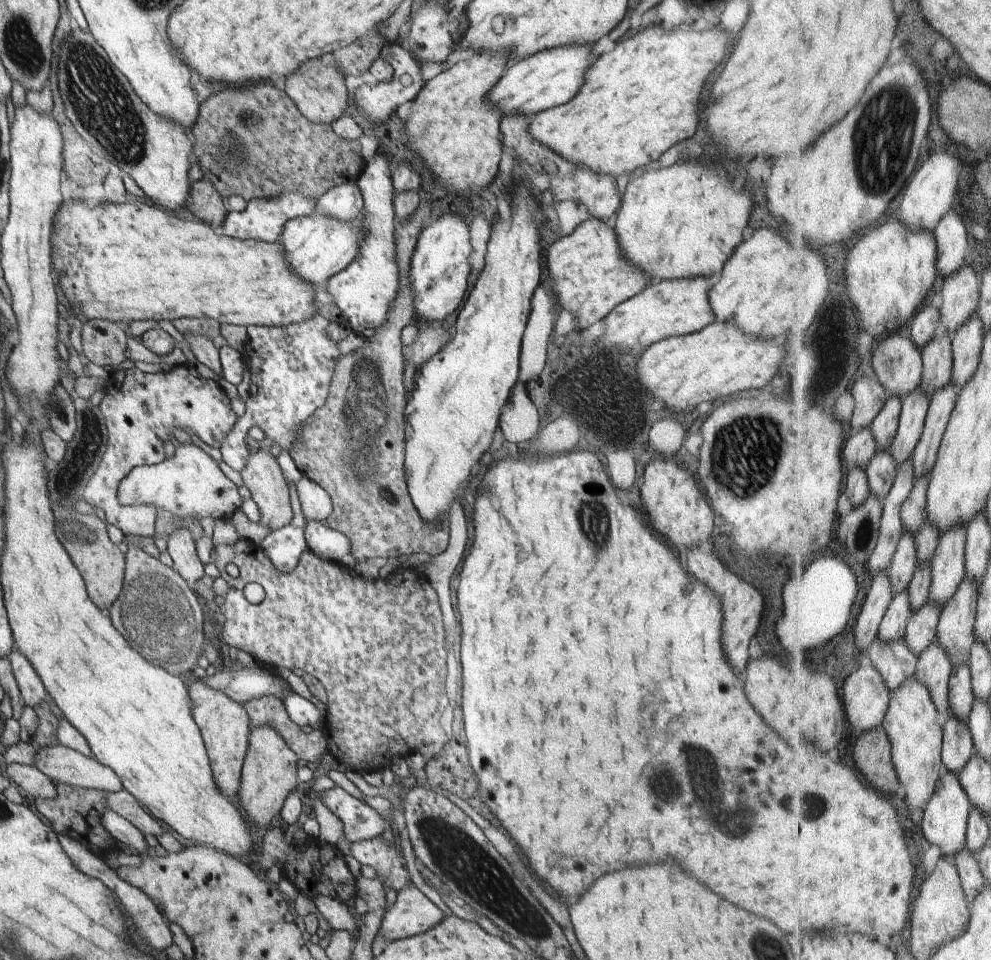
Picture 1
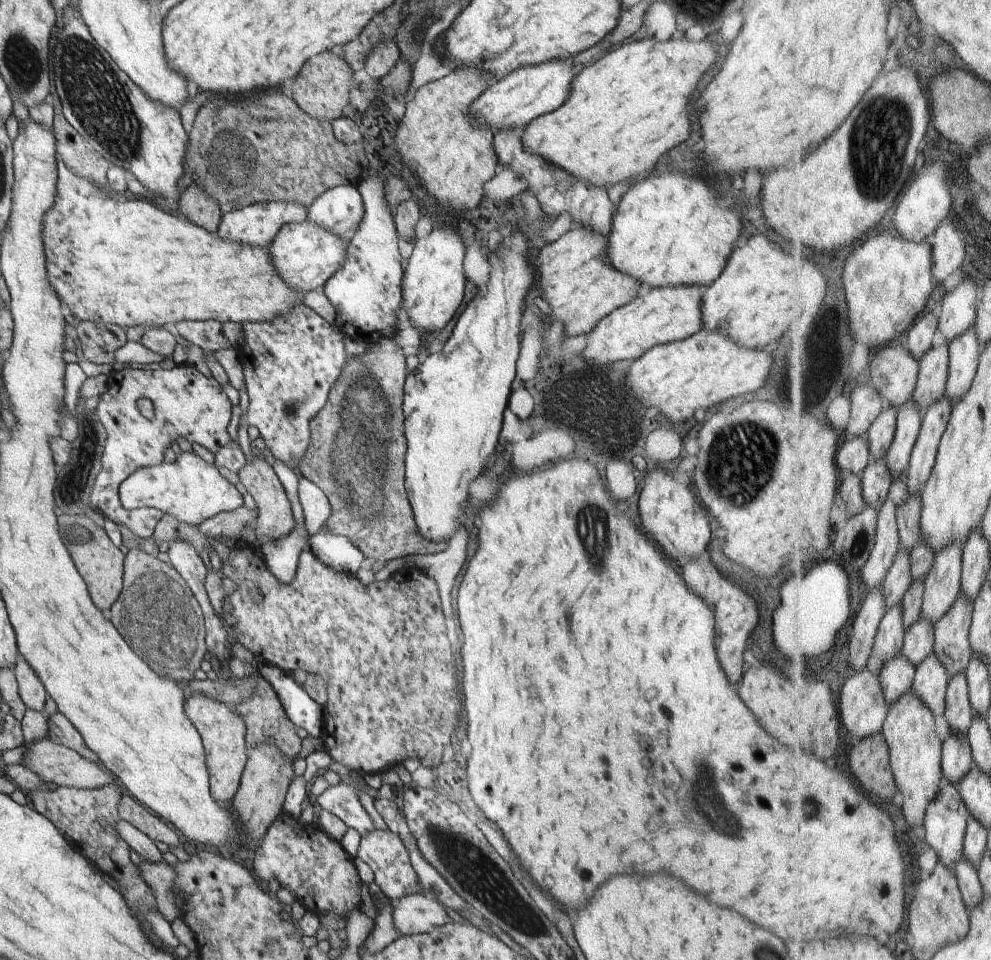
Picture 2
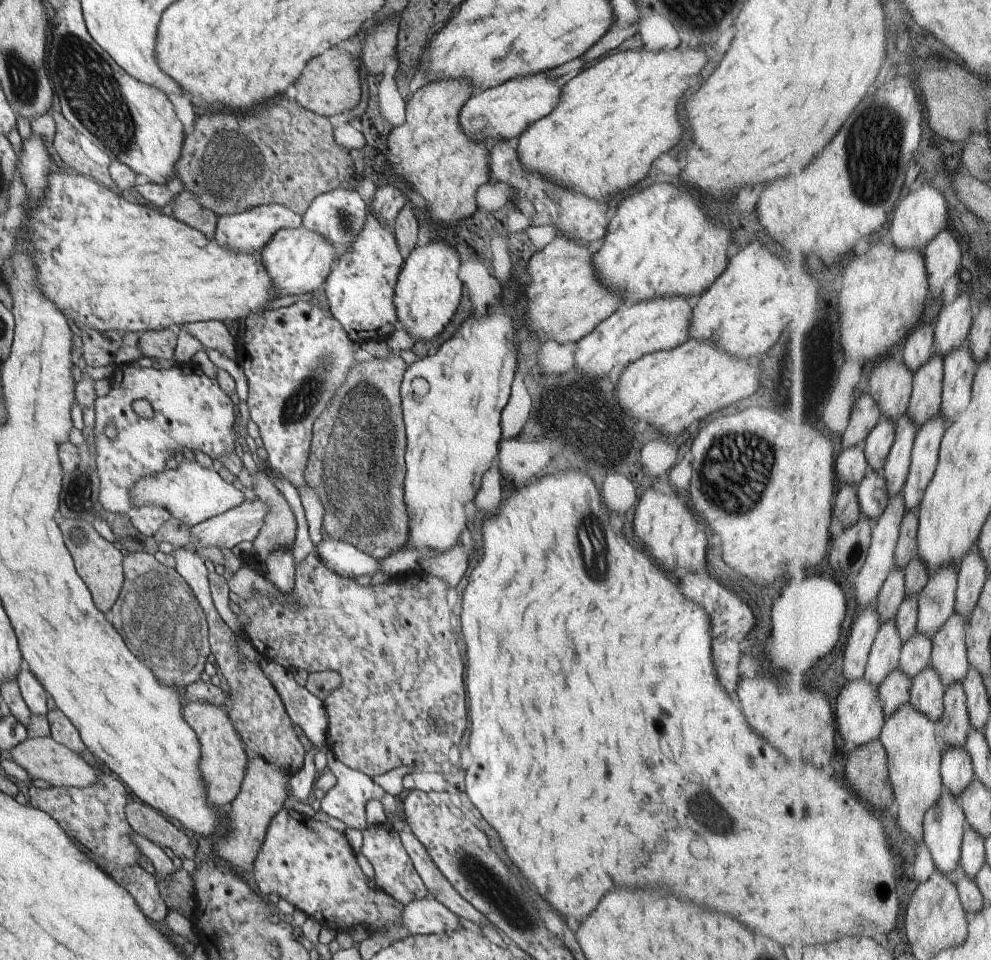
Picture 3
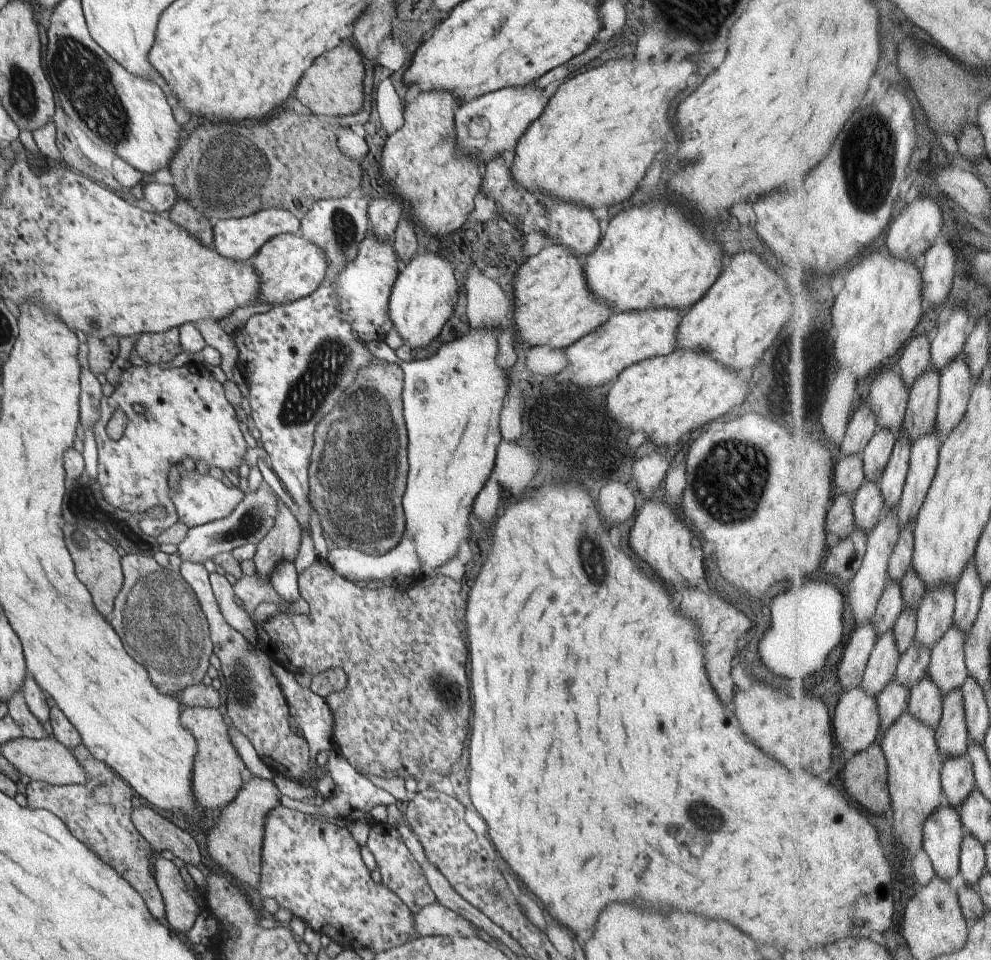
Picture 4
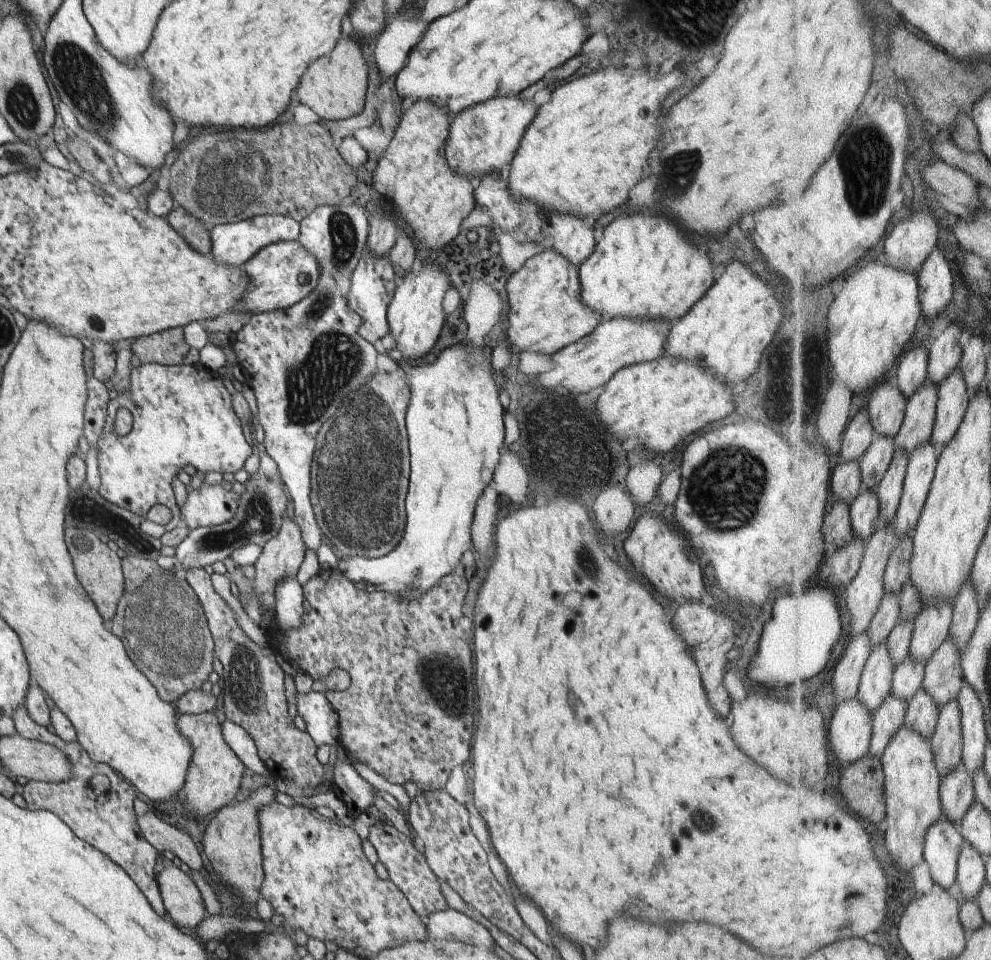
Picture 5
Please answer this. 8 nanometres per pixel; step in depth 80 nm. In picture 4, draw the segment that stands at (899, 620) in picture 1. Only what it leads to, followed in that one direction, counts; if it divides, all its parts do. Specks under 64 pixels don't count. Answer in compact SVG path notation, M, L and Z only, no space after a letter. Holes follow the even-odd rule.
M894 630L887 632L877 644L869 662L863 687L878 697L897 680L899 666L903 661Z

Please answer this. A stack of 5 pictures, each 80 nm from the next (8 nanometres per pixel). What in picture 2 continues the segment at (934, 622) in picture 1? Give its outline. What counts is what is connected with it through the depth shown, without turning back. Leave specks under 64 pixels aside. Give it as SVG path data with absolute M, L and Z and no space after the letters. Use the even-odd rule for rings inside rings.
M922 618L908 631L903 654L919 668L927 658L935 654L936 645L937 626L932 621Z

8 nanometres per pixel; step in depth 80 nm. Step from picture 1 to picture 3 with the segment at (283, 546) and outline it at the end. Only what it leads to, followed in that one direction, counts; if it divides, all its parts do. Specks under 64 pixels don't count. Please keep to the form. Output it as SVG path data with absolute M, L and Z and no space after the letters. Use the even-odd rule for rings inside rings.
M283 549L269 554L263 573L288 598L294 592L296 567L291 550Z

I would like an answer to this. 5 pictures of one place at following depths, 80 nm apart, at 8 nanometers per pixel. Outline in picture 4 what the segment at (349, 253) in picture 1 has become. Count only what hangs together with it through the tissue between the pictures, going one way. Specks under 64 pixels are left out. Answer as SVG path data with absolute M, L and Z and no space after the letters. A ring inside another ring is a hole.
M300 232L275 236L266 242L249 261L260 277L258 302L273 305L290 304L292 301L312 294L327 273L324 251L313 242L306 240Z

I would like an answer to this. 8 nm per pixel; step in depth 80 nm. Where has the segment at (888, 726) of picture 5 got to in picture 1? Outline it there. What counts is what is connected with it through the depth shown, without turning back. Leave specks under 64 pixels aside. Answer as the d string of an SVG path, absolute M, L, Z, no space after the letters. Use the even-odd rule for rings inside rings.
M878 639L872 645L870 657L894 692L917 675L921 659L921 656L907 645L906 640L887 643Z

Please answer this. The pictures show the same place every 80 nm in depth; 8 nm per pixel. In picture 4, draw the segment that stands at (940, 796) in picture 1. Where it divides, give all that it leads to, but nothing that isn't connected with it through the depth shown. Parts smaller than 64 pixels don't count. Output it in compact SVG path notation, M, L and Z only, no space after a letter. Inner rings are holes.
M944 806L929 818L925 826L925 849L942 878L950 881L960 874L968 835L959 808Z

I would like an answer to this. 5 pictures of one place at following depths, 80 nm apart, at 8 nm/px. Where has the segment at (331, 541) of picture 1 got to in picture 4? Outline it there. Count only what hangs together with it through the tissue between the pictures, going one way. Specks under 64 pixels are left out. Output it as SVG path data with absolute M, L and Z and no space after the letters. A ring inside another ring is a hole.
M470 329L462 338L444 344L430 358L404 361L398 358L384 341L367 342L366 347L375 357L397 364L403 370L403 415L407 428L407 457L409 471L403 509L405 531L402 540L385 555L369 555L354 548L330 546L328 564L348 580L382 580L388 586L410 588L416 582L437 574L443 564L456 557L460 544L469 540L470 514L478 493L492 476L498 445L503 438L500 430L502 400L509 388L507 370L496 365L497 334L503 329Z

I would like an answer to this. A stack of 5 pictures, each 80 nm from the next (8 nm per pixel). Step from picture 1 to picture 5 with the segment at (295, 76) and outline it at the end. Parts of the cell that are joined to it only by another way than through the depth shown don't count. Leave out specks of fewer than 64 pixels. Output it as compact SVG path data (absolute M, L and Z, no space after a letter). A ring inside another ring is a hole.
M354 35L340 37L334 50L310 63L302 75L297 89L296 99L309 107L326 121L344 120L360 114L365 107L369 68L362 55L361 43Z

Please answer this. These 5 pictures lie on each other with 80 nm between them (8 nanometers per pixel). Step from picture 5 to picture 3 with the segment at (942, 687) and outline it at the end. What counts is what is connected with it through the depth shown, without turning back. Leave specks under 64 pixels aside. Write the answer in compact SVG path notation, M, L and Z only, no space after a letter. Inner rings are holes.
M957 612L947 622L947 625L934 636L935 651L933 654L933 667L940 672L948 688L956 683L964 683L974 667L969 657L969 628L970 619Z

